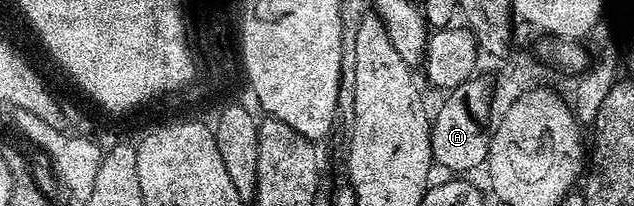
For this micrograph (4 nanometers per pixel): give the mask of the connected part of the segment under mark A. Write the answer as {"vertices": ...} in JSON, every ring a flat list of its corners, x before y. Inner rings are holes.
{"vertices":[[471,78,465,80,460,86,451,89,445,96,446,100,441,104,437,114,434,114,431,123,431,152,433,161,448,169,454,170,456,174,468,174,466,172,483,167,487,163,489,152,489,133,482,130,482,121,485,120,485,114,490,110,490,88,482,80]]}

